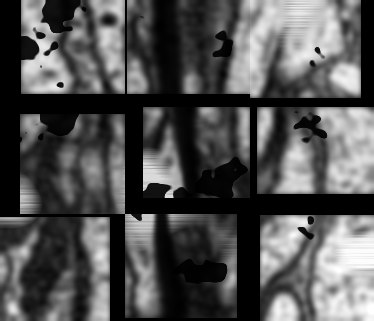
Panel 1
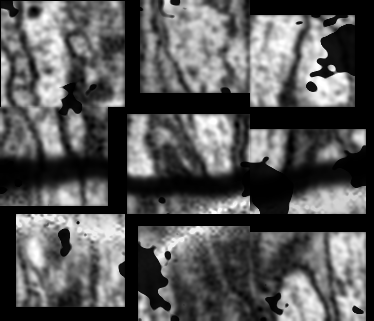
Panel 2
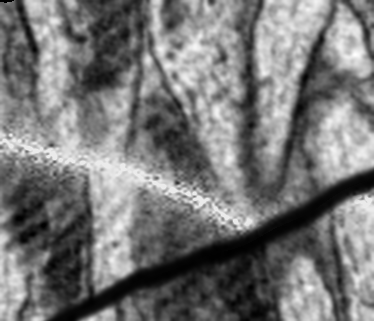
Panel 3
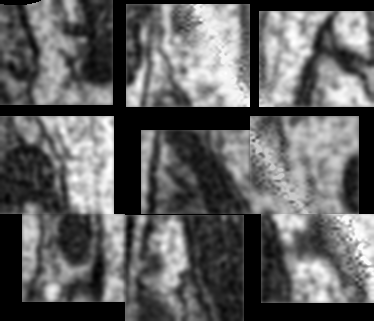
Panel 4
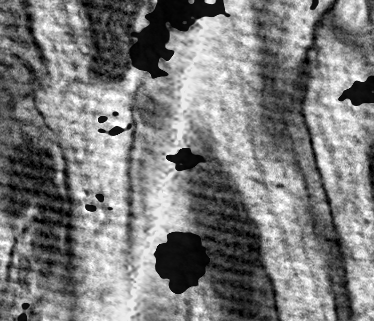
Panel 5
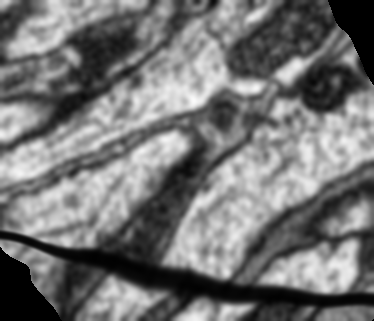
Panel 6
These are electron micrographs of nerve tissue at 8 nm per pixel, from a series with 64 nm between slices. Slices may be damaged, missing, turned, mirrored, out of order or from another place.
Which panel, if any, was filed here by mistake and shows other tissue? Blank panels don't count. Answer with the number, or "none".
none

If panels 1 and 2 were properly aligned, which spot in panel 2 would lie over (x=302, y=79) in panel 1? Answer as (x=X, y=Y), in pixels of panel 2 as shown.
(x=322, y=138)

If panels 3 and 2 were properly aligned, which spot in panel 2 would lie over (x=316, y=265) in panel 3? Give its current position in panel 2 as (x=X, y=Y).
(x=312, y=275)

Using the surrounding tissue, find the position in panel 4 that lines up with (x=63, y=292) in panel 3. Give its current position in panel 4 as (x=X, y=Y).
(x=73, y=260)

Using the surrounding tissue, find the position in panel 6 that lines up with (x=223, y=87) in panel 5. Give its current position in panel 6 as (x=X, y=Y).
(x=257, y=176)

